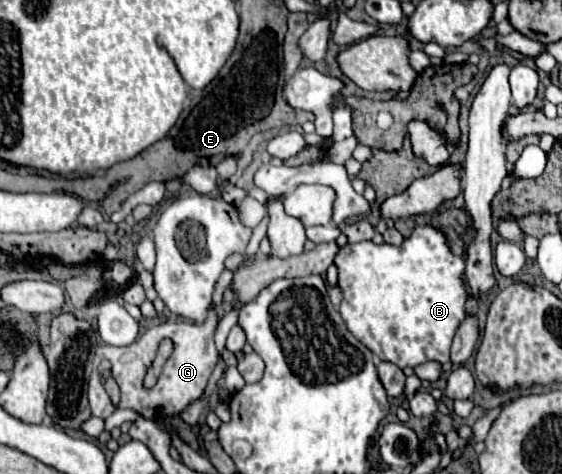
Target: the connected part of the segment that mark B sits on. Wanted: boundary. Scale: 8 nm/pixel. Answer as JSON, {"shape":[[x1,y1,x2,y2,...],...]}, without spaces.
{"shape":[[416,226,412,236,402,246,358,242,340,248,334,264,338,266,338,284,344,290,344,302,340,304,340,316,348,330,370,348,380,360,392,362,400,368,414,368,418,364,436,360,448,362,452,338,464,318,466,292,462,284,464,258,454,256,444,240,444,234,432,226]]}

